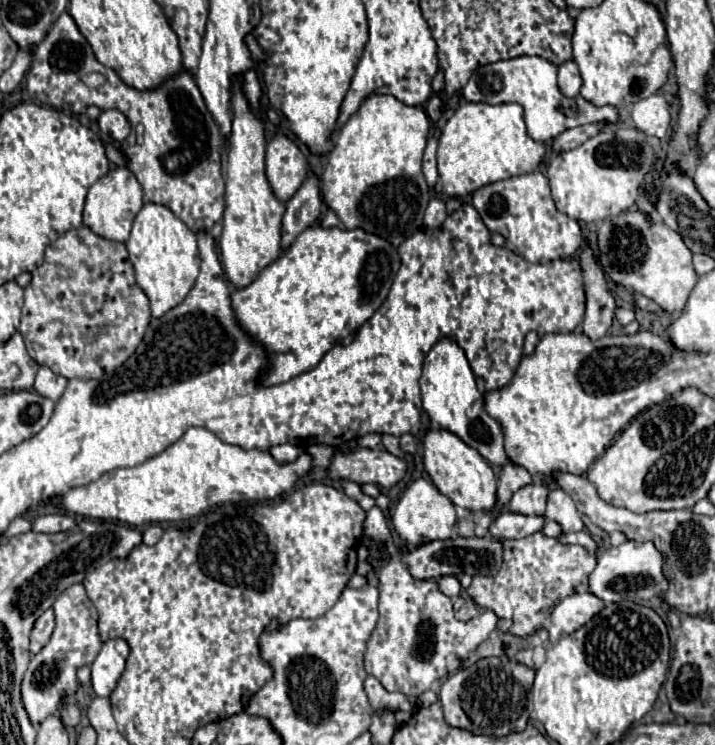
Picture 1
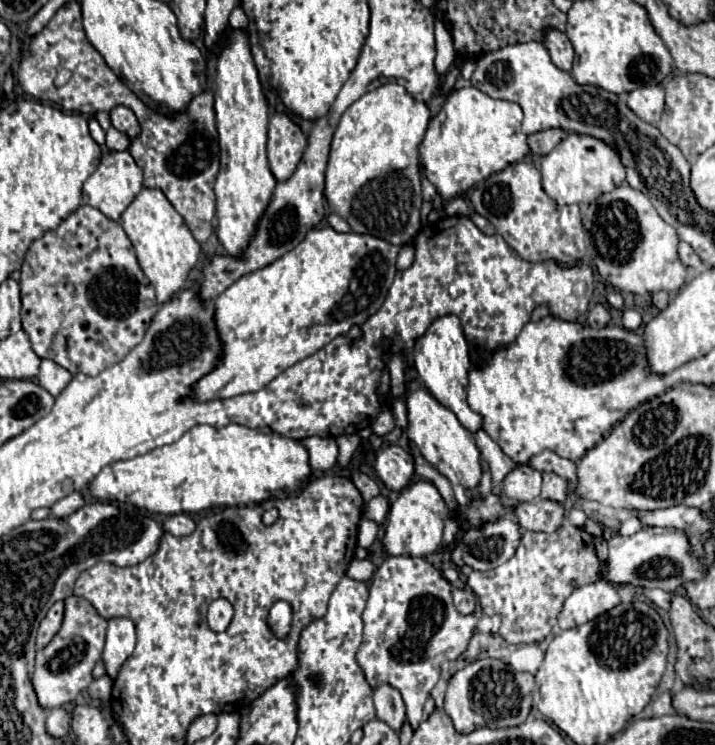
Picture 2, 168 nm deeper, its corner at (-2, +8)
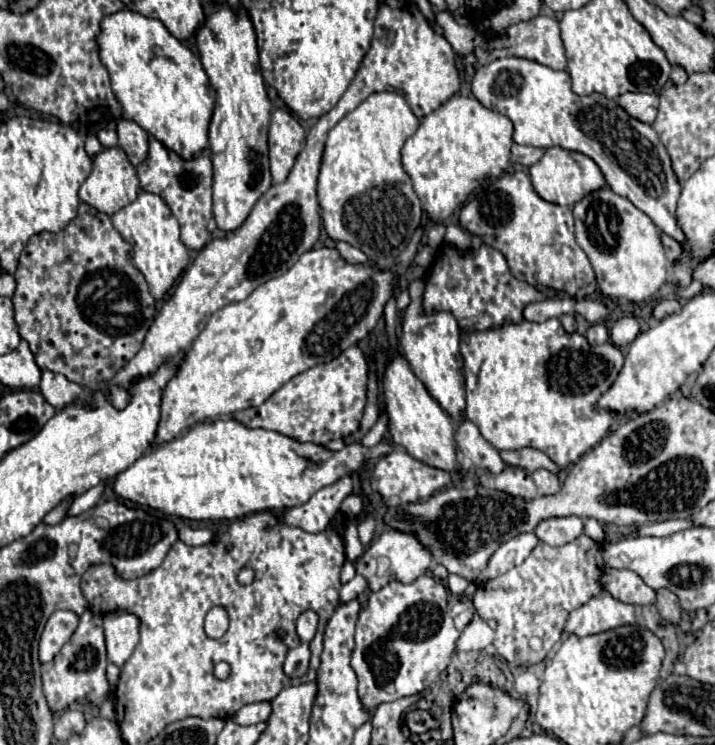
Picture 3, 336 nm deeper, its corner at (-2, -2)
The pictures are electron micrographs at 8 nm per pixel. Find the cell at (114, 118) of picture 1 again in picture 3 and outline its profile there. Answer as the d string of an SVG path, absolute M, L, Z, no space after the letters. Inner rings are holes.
M119 121L117 125L117 135L119 135L119 145L127 153L129 161L137 167L145 161L147 151L149 151L149 135L145 129L141 129L135 121Z

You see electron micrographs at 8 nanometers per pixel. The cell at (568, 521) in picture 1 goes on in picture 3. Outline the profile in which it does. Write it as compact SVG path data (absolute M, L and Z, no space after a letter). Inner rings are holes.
M537 469L531 473L535 485L537 485L537 495L553 495L559 491L559 477L547 469Z

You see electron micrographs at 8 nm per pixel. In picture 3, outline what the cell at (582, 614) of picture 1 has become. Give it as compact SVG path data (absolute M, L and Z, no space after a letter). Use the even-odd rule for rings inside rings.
M607 593L573 611L567 619L565 631L577 637L587 637L623 625L637 625L635 605L621 603Z

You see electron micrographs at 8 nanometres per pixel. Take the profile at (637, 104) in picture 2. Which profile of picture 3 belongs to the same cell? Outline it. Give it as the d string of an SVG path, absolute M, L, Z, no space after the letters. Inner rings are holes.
M623 93L619 95L617 101L631 117L643 121L643 123L653 123L659 107L659 97L655 93Z

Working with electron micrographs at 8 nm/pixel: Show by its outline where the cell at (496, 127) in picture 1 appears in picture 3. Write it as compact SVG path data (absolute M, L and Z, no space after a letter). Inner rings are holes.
M453 95L439 109L435 109L433 113L425 115L421 119L417 131L405 141L405 145L401 149L401 163L413 181L413 189L423 205L423 211L427 213L427 217L433 223L445 221L483 183L487 188L487 180L500 177L501 171L505 171L509 167L511 143L513 143L511 135L513 135L513 123L509 123L509 117L505 117L497 111L489 111L475 97Z

